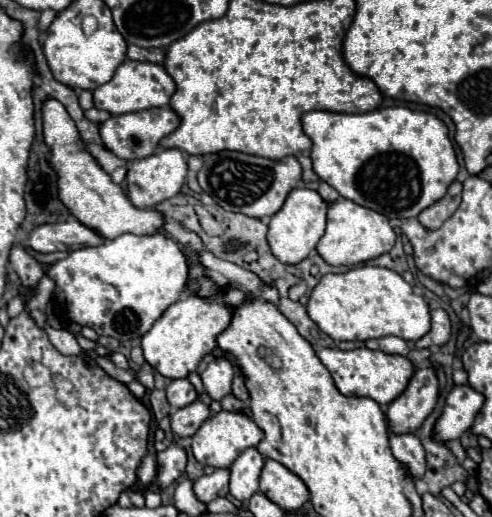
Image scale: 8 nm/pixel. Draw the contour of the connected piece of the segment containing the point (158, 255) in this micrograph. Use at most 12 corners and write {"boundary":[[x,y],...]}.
{"boundary":[[164,231],[124,233],[48,269],[70,321],[132,341],[182,297]]}

